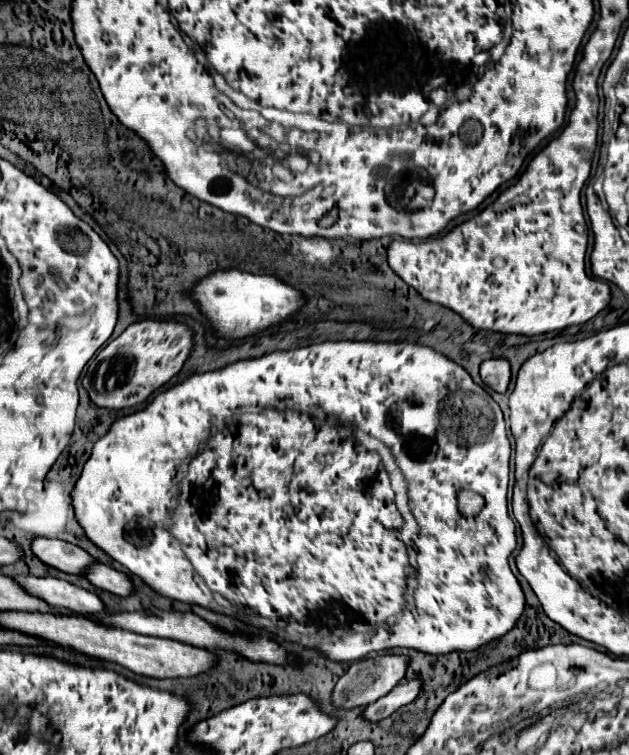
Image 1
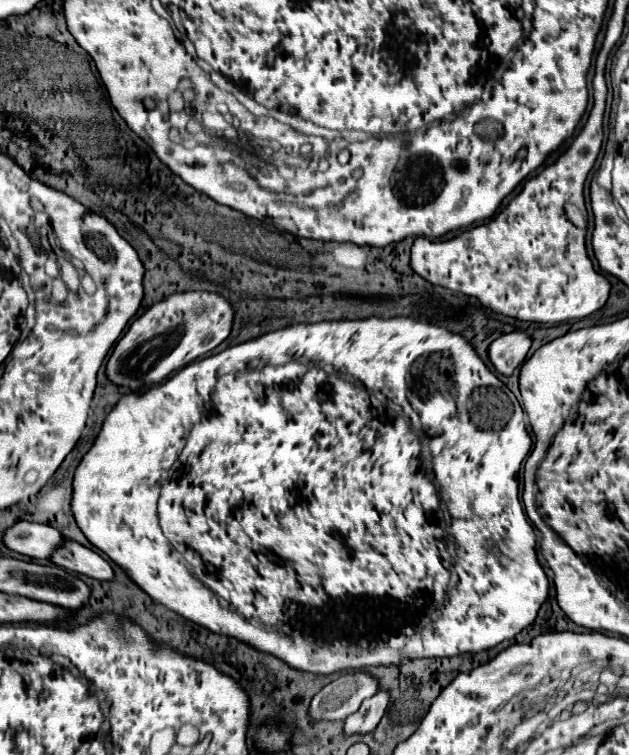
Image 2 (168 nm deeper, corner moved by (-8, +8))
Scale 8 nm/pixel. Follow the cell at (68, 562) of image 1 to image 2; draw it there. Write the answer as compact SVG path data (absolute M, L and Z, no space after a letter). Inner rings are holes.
M18 521L10 529L4 531L2 537L4 545L20 555L36 557L36 559L48 559L50 553L62 545L62 535L58 529L42 523L28 523Z

